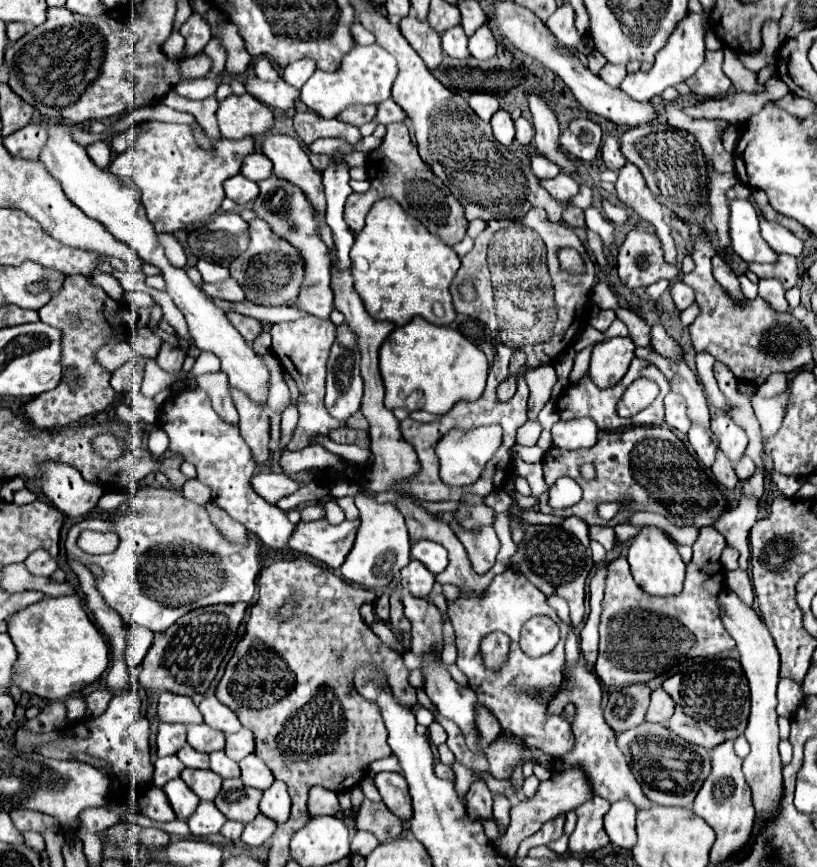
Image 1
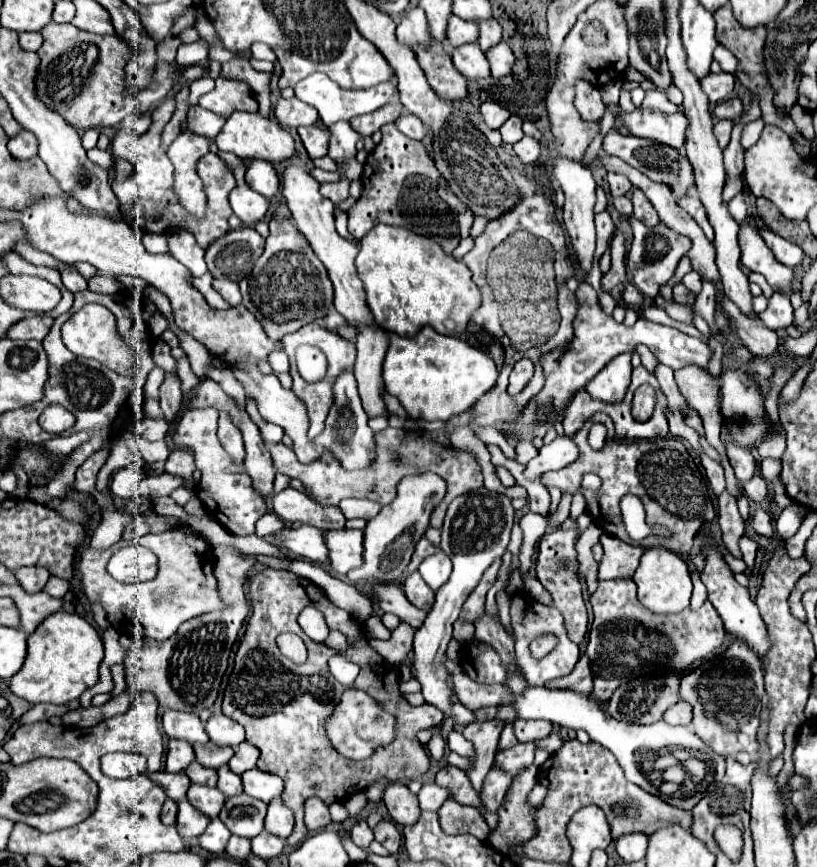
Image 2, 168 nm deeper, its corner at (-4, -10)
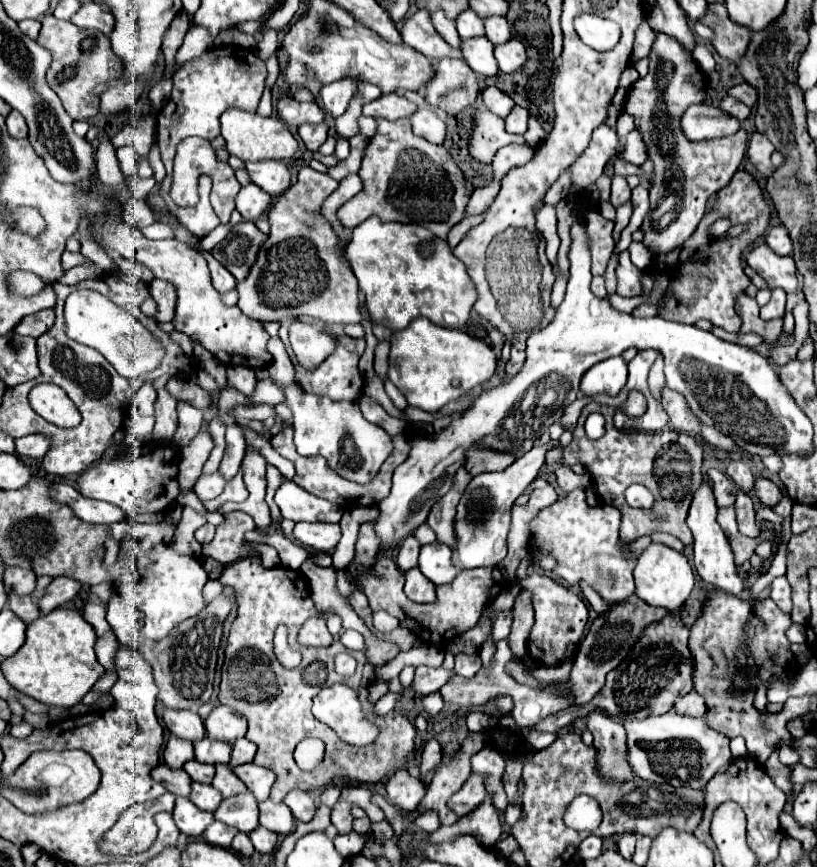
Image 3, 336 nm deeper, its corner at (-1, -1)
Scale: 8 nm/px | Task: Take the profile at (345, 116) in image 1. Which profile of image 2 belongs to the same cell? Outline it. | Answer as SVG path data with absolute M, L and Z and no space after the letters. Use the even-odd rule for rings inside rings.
M390 102L388 106L372 112L372 114L364 114L364 116L356 116L350 120L350 126L360 134L360 136L372 136L376 130L380 130L384 124L394 122L402 112L402 104L400 102Z

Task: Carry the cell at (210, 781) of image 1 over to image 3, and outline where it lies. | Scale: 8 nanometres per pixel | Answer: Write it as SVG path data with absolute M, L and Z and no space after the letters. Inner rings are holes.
M193 783L191 795L189 799L203 811L215 811L217 805L221 803L221 793L213 787L213 785L201 785L201 783Z

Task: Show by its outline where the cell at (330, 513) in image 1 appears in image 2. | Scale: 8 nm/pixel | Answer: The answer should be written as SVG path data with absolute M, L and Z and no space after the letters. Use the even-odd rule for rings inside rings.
M286 488L272 496L274 512L284 522L296 522L302 520L310 526L316 526L320 530L342 530L344 528L344 514L338 506L320 506L318 502L306 498L302 492L294 488Z

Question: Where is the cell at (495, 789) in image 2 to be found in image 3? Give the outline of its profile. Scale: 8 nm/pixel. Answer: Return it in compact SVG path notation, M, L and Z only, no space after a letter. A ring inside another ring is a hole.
M473 773L465 785L449 799L449 809L453 809L453 813L457 817L463 817L467 813L471 813L481 801L485 799L485 785L483 785L483 777Z

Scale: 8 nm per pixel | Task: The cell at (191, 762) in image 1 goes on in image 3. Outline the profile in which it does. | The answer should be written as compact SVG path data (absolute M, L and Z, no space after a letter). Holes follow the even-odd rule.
M187 761L183 765L183 769L189 773L189 777L193 781L199 781L199 783L211 783L213 781L213 775L215 775L215 767L213 765L205 765L205 763L199 763L199 761Z

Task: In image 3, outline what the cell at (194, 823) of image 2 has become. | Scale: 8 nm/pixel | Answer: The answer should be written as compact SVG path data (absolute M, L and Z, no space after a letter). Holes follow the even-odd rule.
M177 797L175 809L173 809L173 819L175 819L175 825L179 827L179 831L183 835L189 835L189 837L203 835L203 831L215 821L213 819L213 813L207 813L207 811L197 809L185 797Z

